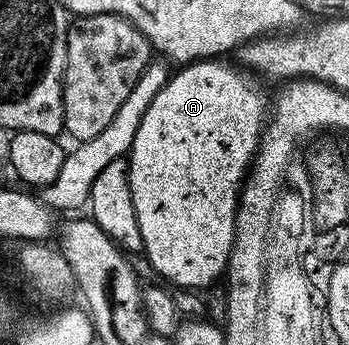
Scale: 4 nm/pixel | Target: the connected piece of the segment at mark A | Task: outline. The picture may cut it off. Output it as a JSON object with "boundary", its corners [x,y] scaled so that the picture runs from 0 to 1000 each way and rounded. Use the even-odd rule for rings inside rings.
{"boundary":[[[582,174],[550,180],[519,194],[510,217],[504,212],[458,255],[458,267],[433,296],[433,307],[413,325],[410,345],[390,380],[387,403],[378,406],[367,443],[372,472],[372,542],[378,545],[378,591],[390,603],[390,649],[401,649],[401,684],[407,687],[407,725],[413,742],[436,765],[444,797],[458,809],[479,806],[490,832],[527,841],[576,843],[576,829],[602,829],[625,803],[630,809],[650,791],[659,733],[668,725],[670,652],[682,638],[682,588],[688,554],[699,536],[699,519],[719,490],[722,472],[739,443],[739,414],[748,412],[756,368],[768,354],[762,330],[762,284],[739,252],[742,229],[725,212],[685,197],[679,188],[656,191],[648,174]]]}

